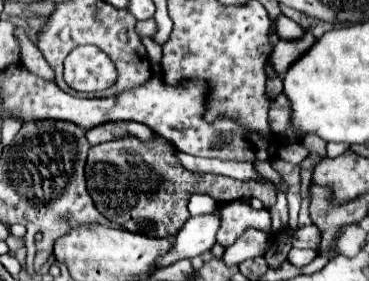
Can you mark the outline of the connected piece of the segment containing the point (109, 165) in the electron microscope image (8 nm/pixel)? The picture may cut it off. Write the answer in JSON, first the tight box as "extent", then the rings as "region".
{"extent":[86,135,276,239],"region":[[[128,135],[90,147],[86,179],[88,191],[104,217],[118,223],[126,231],[158,239],[174,237],[174,233],[178,233],[178,229],[188,221],[188,201],[194,193],[210,195],[216,203],[232,203],[256,197],[266,207],[272,207],[276,201],[276,193],[270,183],[256,185],[256,181],[236,181],[224,175],[192,173],[184,169],[176,157],[176,147],[160,135],[156,135],[152,141],[142,141]]]}

